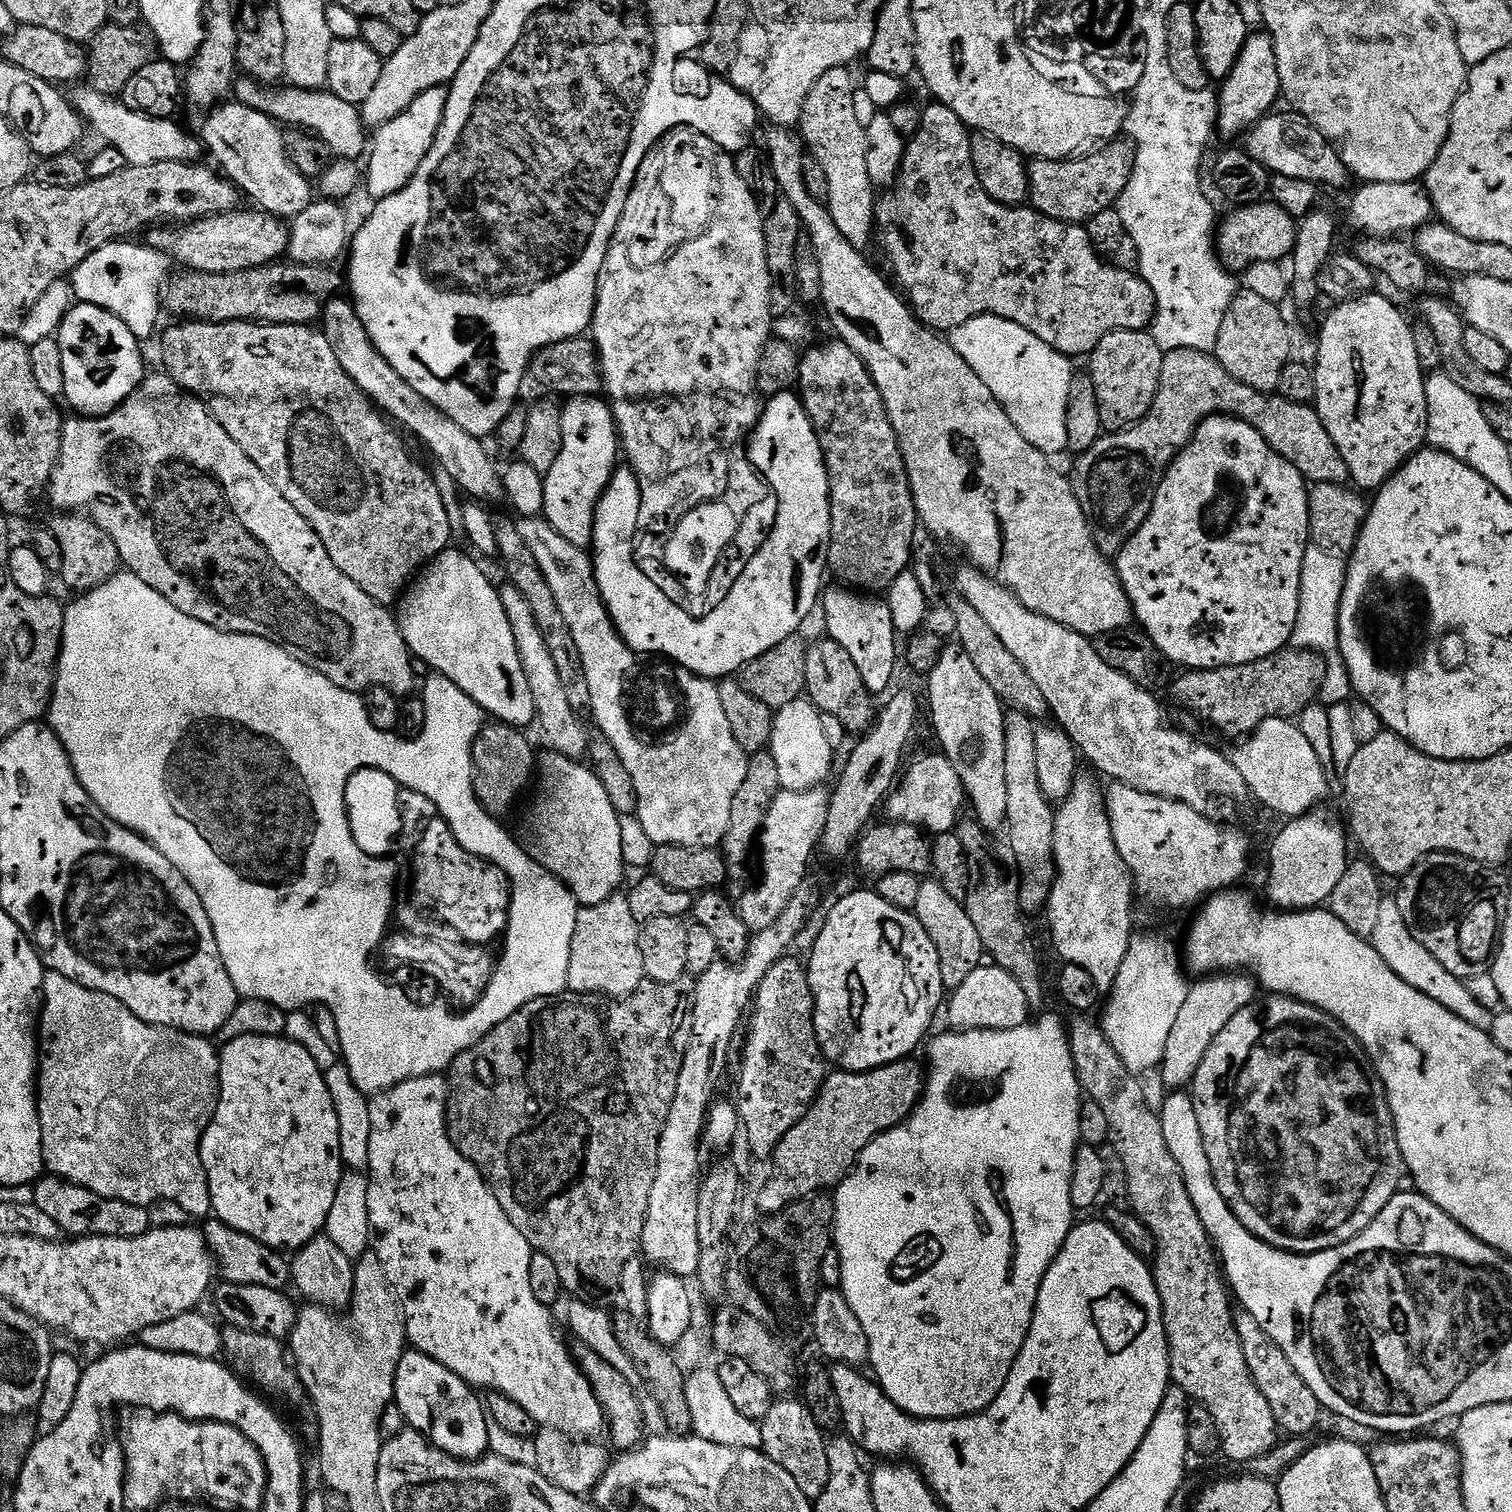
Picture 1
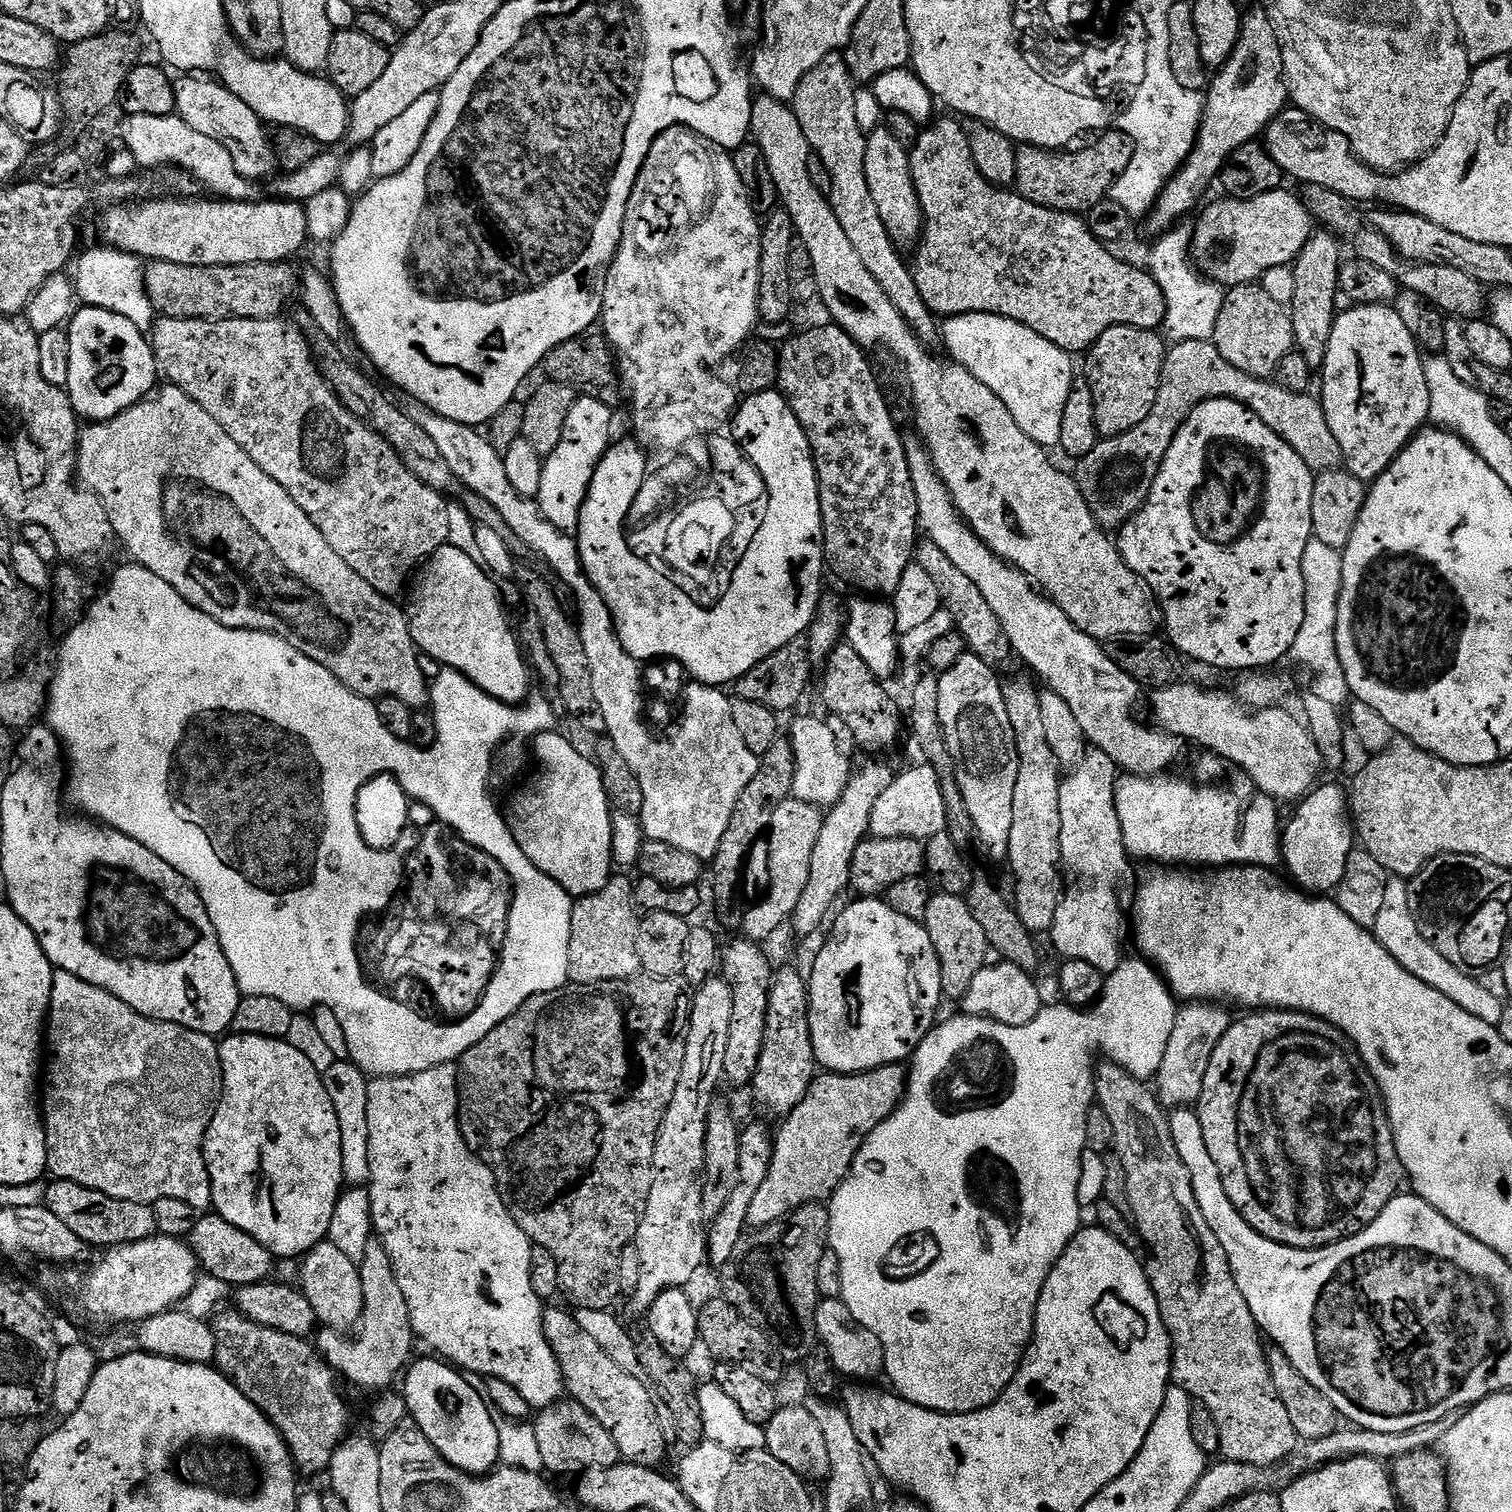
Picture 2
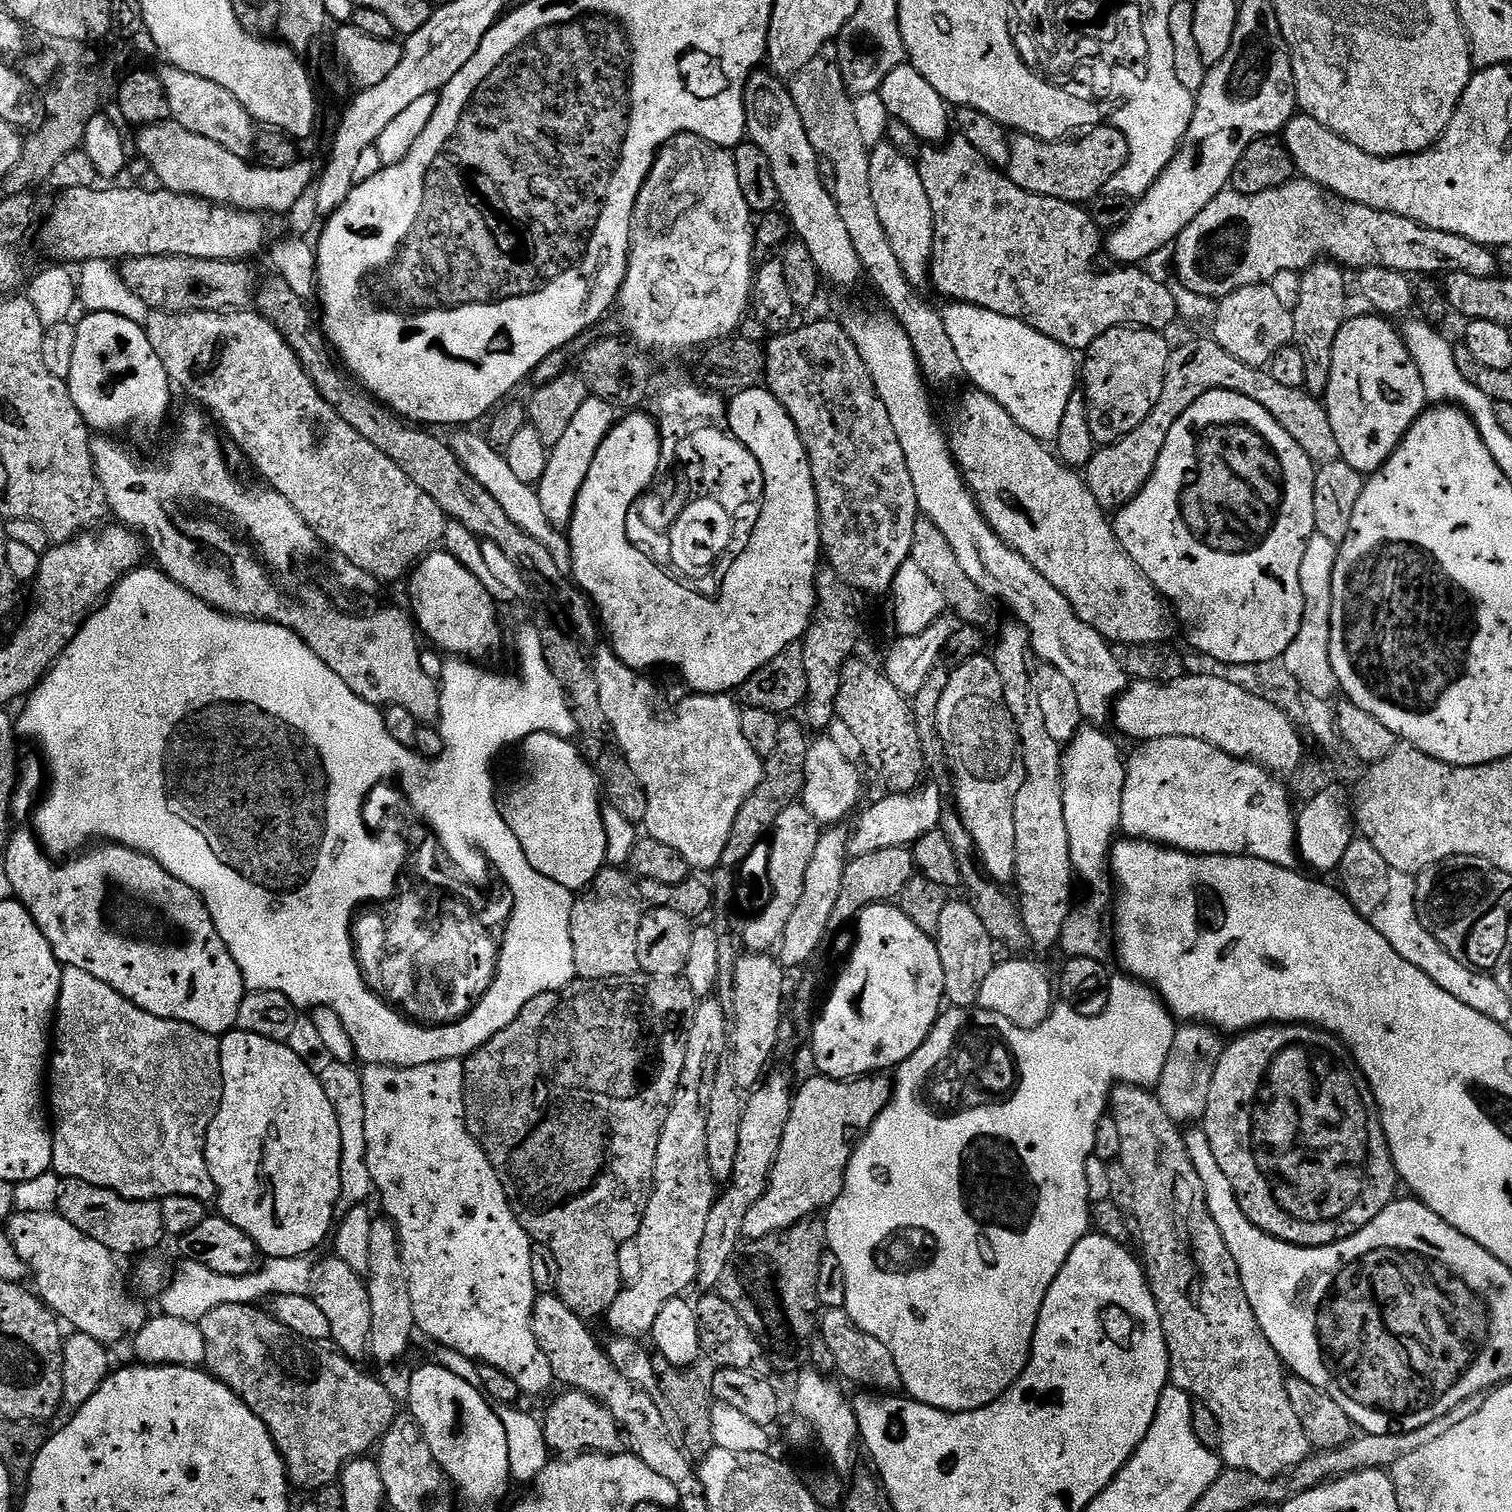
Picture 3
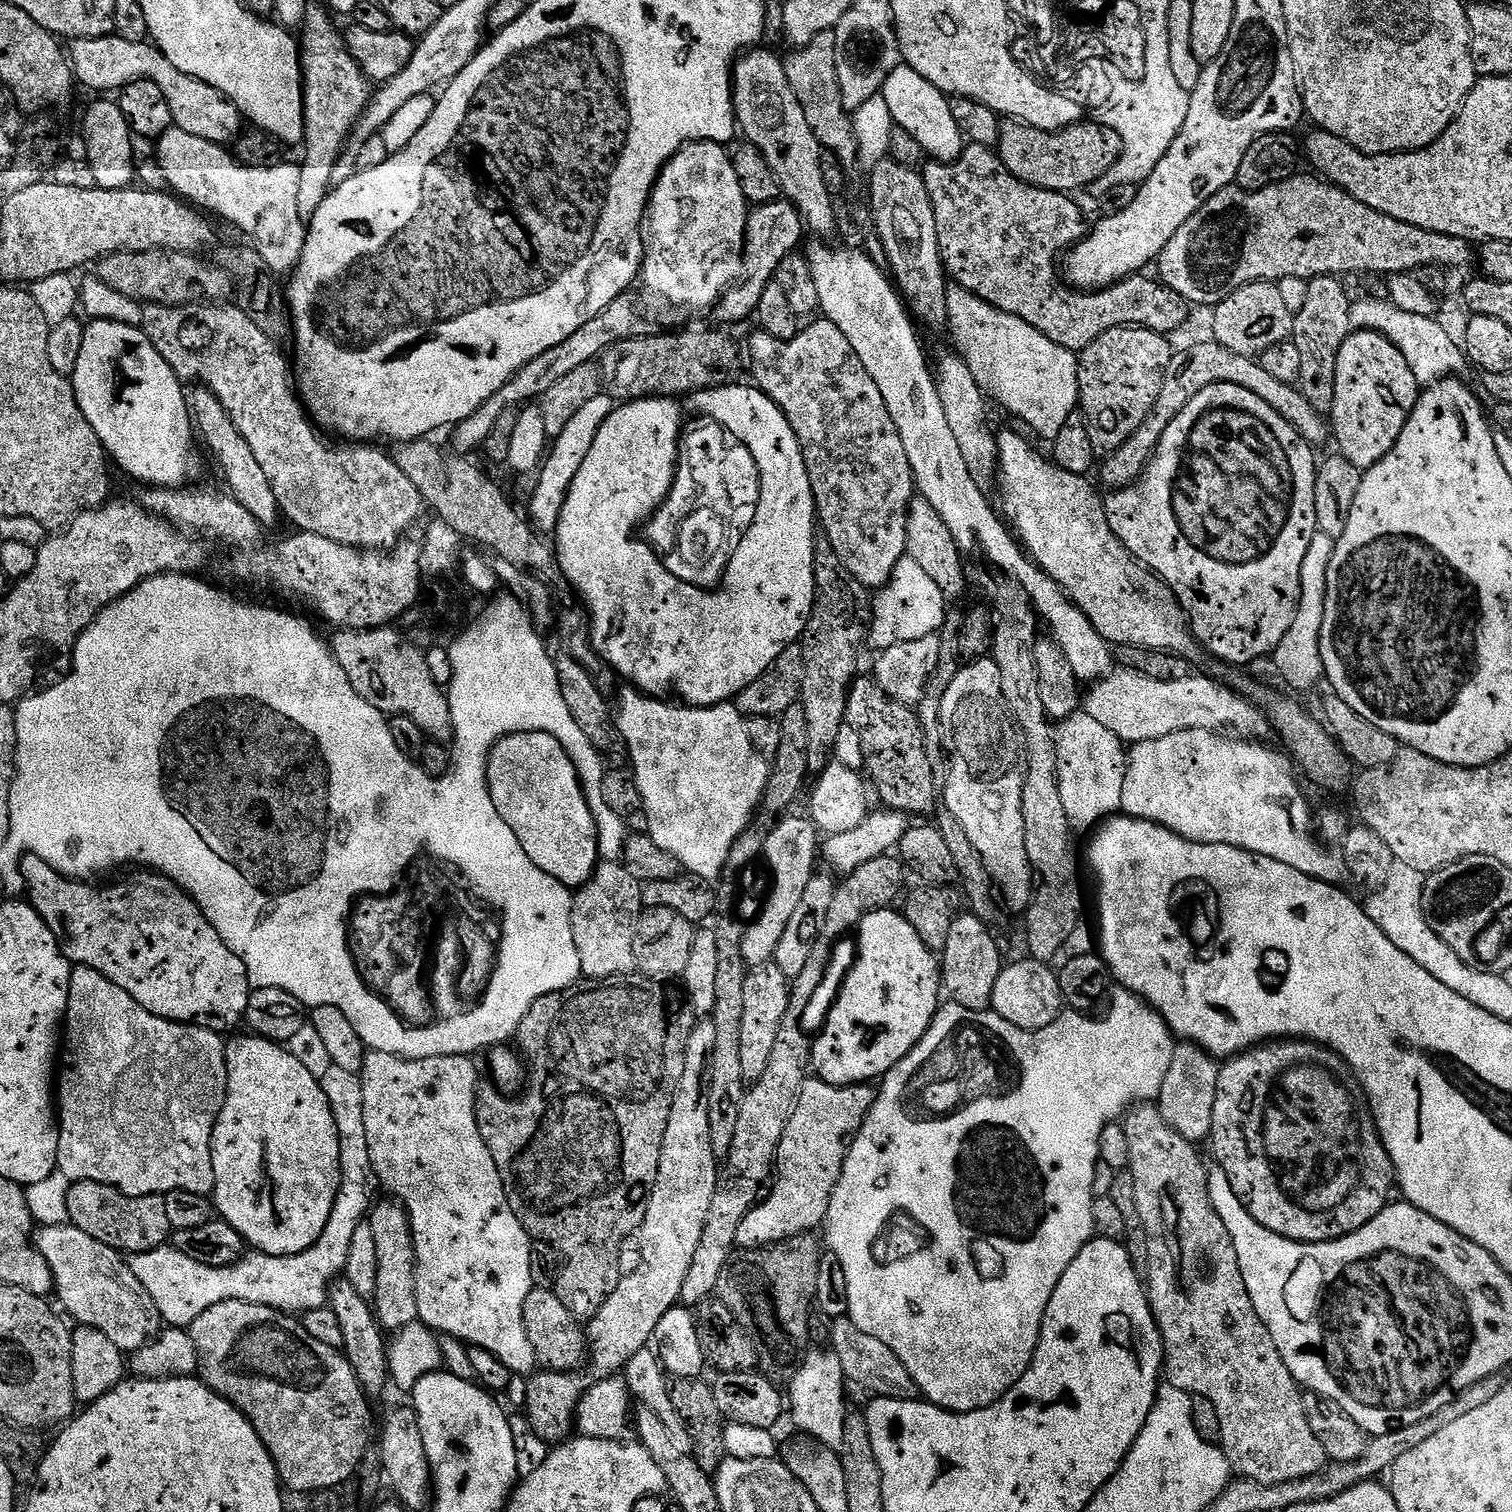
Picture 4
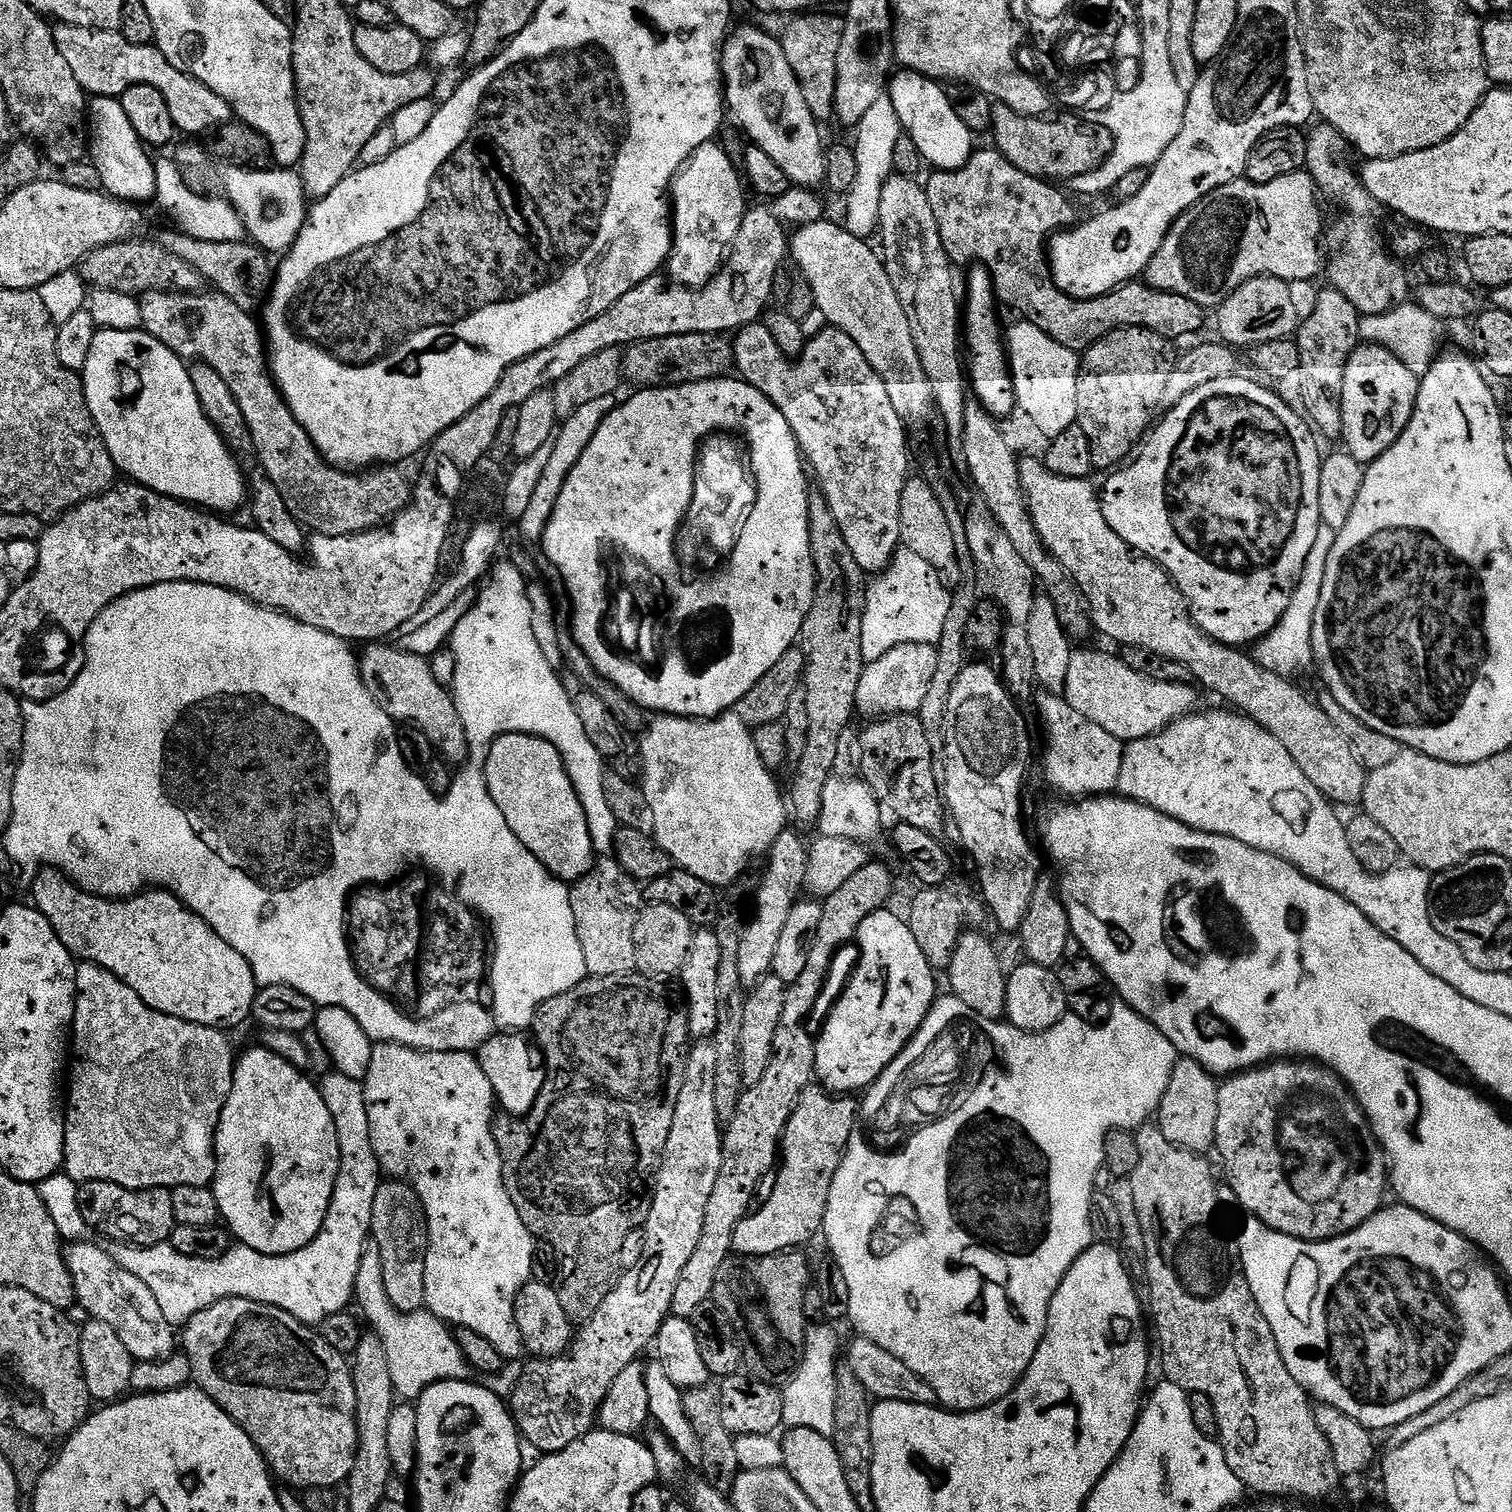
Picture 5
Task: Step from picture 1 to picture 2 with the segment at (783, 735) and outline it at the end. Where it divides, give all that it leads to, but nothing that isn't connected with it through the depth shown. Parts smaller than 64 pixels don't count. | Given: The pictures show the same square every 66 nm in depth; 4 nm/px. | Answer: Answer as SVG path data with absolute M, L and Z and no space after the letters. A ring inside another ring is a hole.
M800 716L792 724L790 739L796 763L792 796L821 810L831 808L838 798L842 798L842 792L846 790L848 779L854 771L853 765L848 765L831 726L823 724L816 716Z

